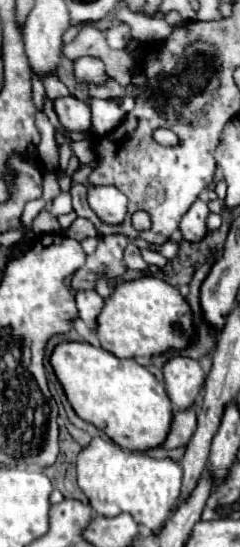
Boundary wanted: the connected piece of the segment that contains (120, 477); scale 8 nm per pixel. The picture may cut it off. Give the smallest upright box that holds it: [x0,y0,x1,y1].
[77,438,183,530]

